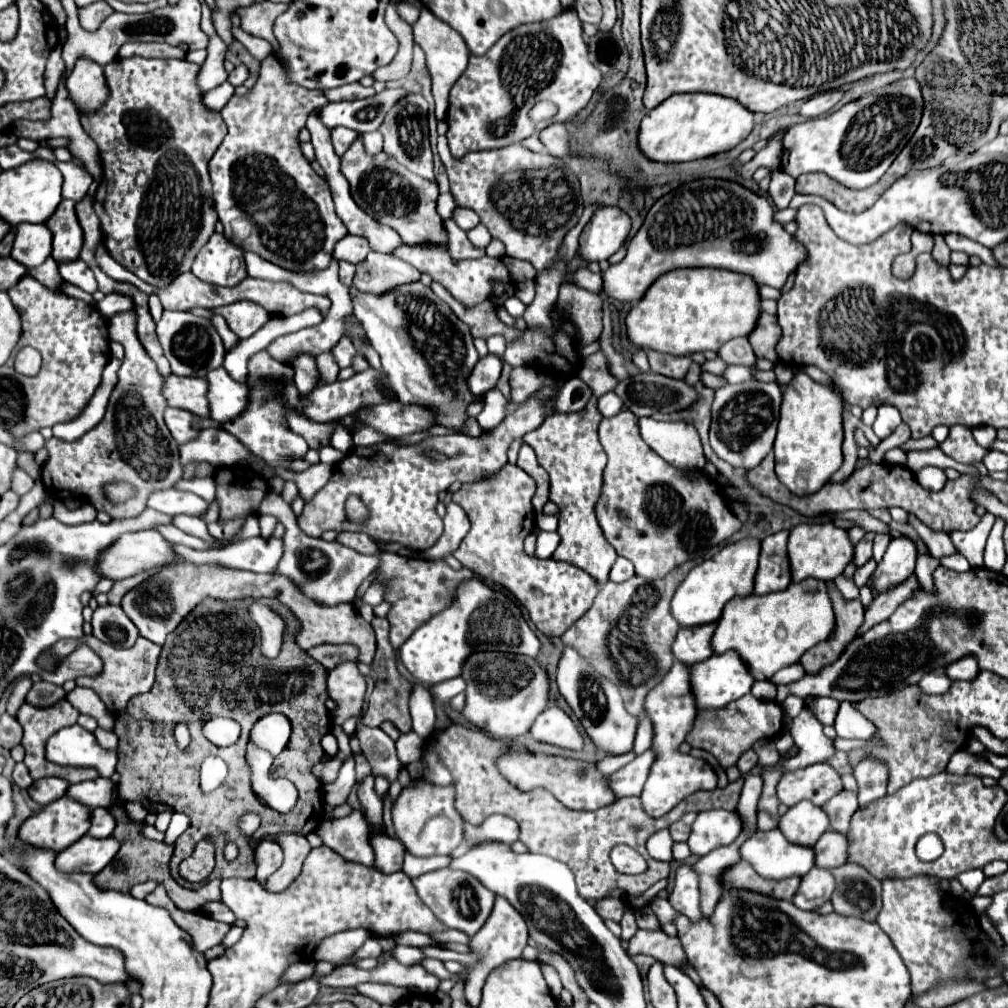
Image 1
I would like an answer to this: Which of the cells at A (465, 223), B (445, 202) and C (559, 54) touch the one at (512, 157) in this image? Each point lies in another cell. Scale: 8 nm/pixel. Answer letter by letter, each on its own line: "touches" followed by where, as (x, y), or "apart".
A: touches (472, 210)
B: touches (453, 198)
C: touches (475, 151)

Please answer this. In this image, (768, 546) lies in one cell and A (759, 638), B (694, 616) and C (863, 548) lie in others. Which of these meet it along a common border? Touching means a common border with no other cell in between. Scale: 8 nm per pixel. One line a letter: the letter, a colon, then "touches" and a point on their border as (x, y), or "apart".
A: touches (772, 592)
B: touches (757, 567)
C: apart

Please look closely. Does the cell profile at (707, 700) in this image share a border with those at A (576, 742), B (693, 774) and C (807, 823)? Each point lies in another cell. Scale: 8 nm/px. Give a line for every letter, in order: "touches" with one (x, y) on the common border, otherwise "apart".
A: apart
B: touches (691, 688)
C: apart

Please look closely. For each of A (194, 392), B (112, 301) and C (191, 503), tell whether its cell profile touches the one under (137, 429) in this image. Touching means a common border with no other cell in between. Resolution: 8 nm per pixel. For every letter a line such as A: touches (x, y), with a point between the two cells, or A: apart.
A: touches (163, 394)
B: touches (119, 312)
C: touches (151, 493)

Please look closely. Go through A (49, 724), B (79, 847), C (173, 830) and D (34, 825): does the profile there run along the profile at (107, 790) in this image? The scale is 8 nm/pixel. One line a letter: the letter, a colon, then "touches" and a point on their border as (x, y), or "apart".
A: touches (84, 780)
B: apart
C: apart
D: touches (77, 801)

